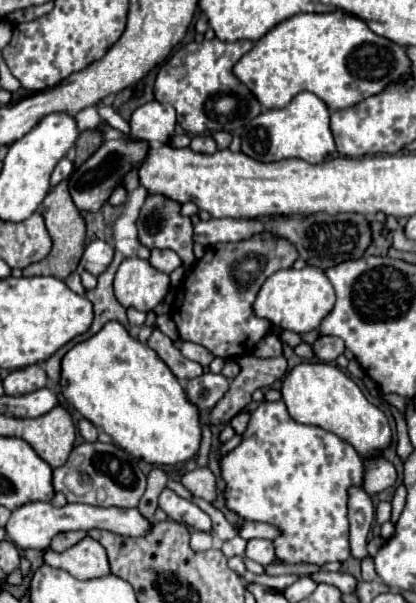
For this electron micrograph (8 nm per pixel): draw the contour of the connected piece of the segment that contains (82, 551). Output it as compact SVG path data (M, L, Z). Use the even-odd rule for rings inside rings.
M86 536L84 540L80 540L78 544L74 544L62 554L56 554L48 548L44 552L44 560L54 568L62 568L70 572L78 580L102 578L110 572L106 550L102 548L100 542L96 542L90 536Z

